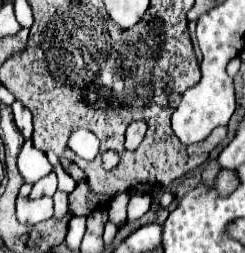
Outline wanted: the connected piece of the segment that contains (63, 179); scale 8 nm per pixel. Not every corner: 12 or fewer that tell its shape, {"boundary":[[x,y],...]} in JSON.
{"boundary":[[51,151],[46,153],[54,165],[58,189],[70,194],[77,183],[64,172],[59,157]]}

